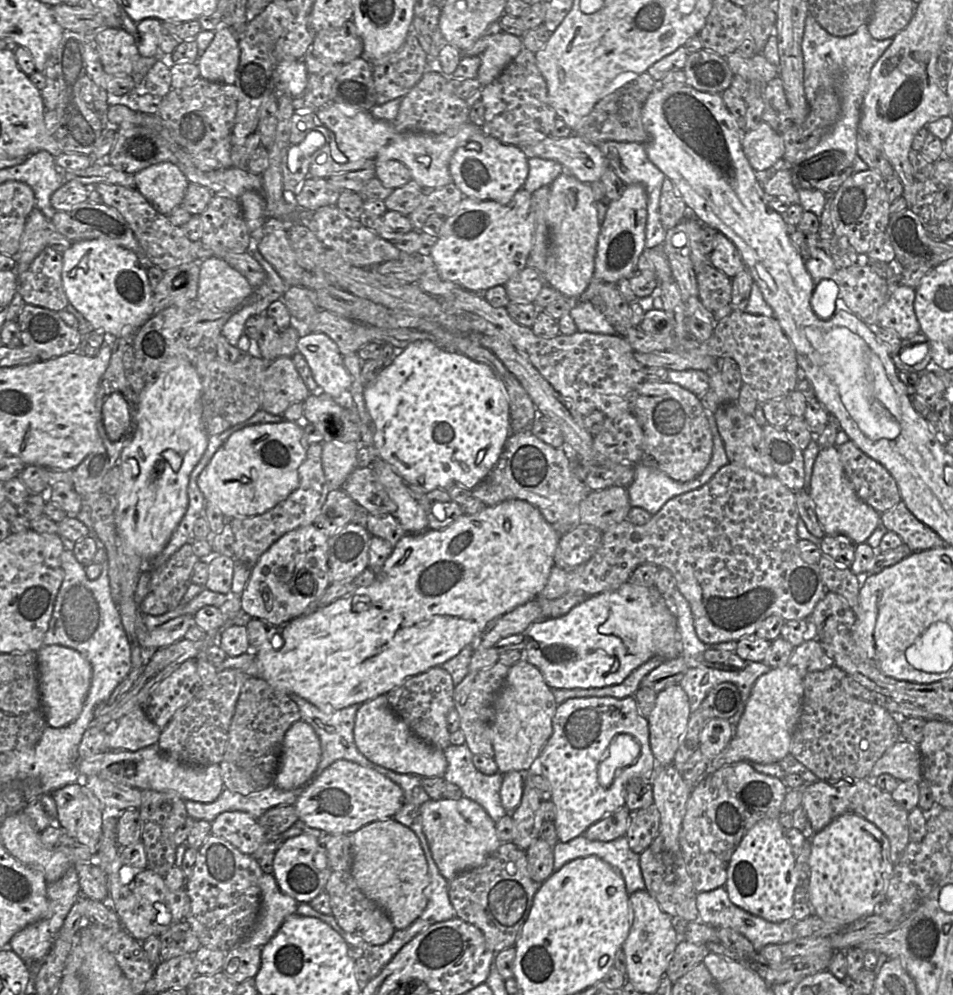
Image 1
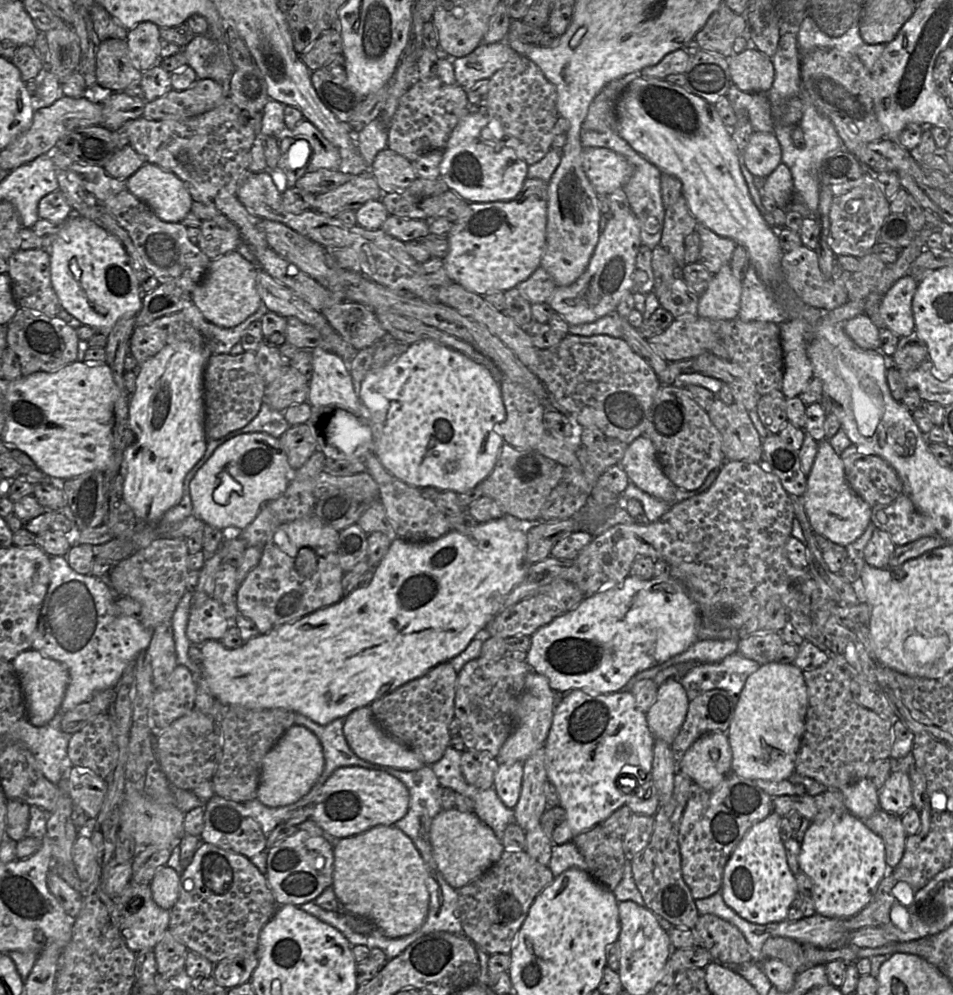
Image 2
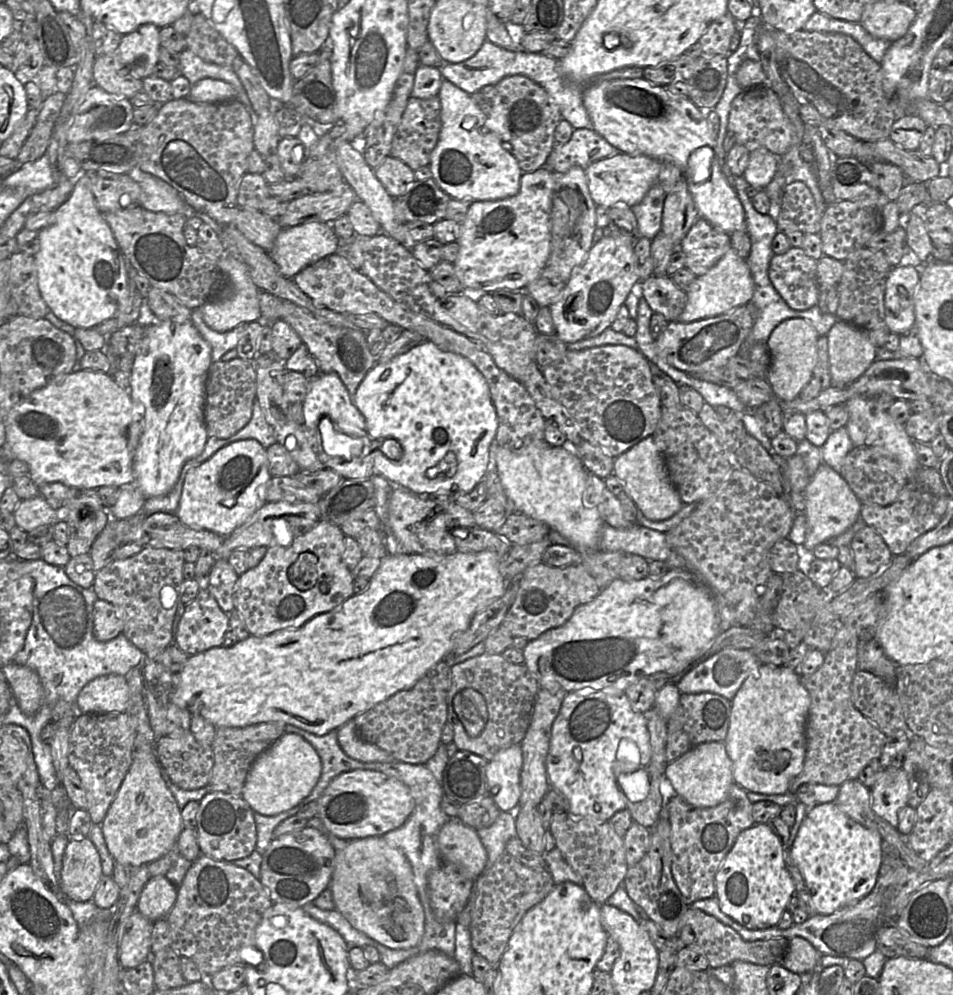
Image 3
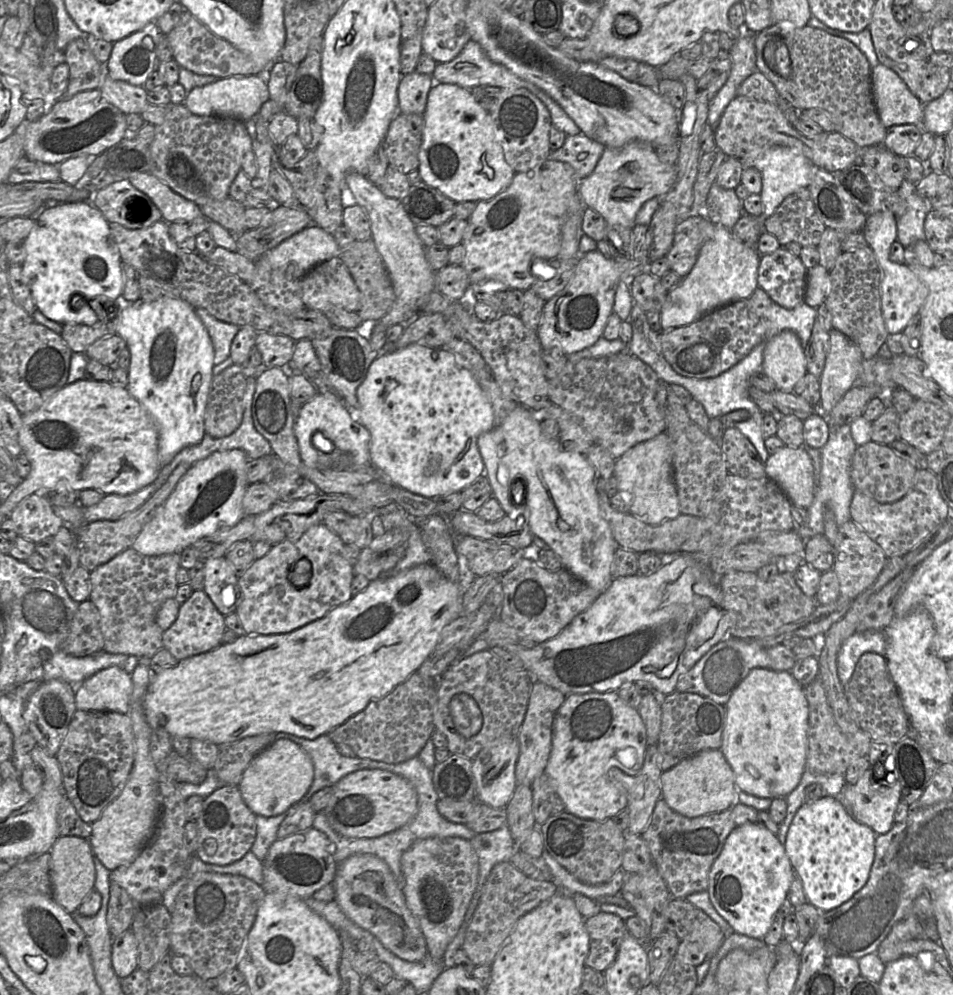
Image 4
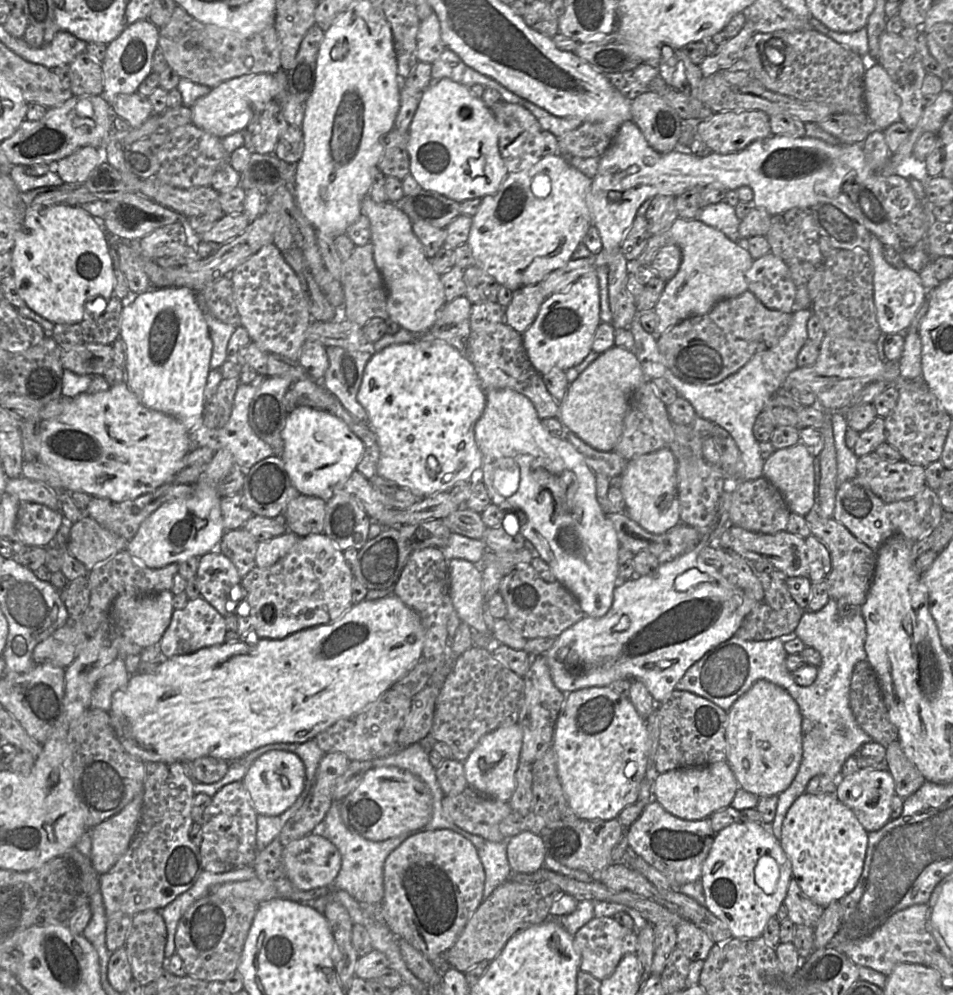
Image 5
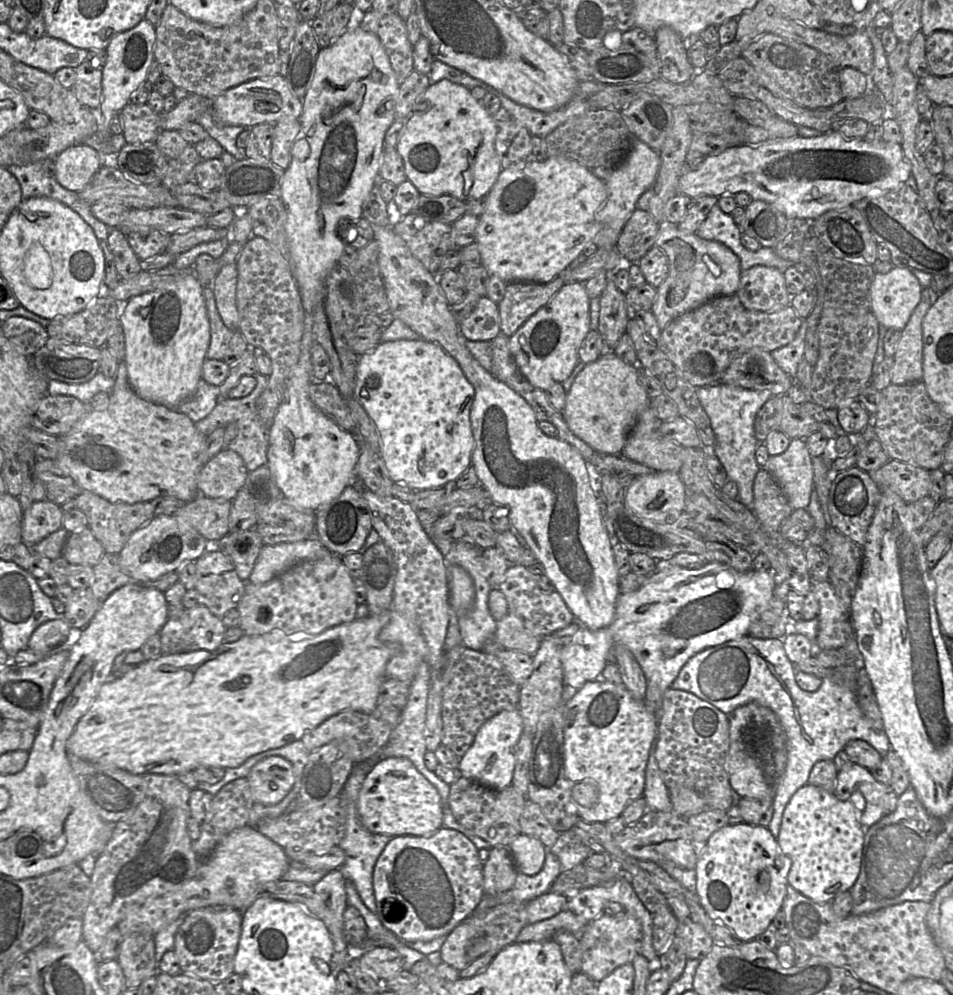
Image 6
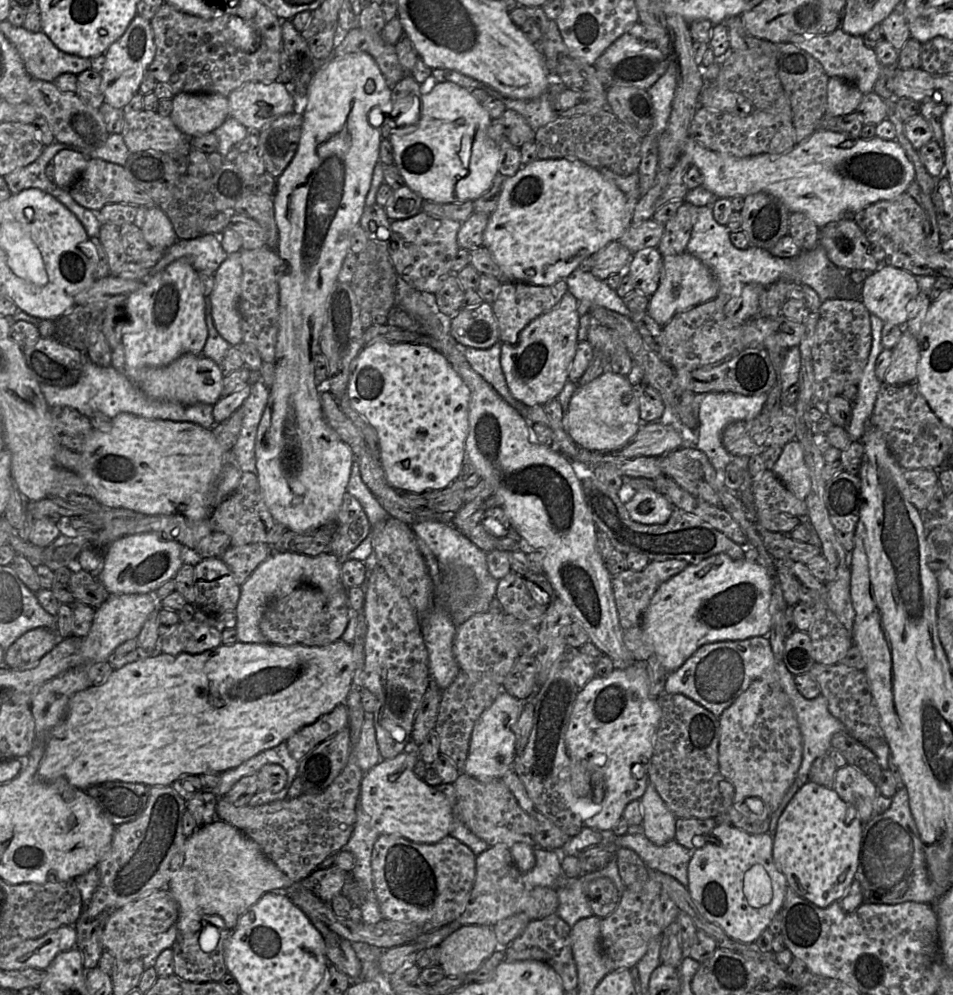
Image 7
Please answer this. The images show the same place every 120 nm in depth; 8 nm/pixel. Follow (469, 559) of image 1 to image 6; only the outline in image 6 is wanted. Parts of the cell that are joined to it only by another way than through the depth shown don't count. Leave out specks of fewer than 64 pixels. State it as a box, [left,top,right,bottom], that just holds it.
[66,609,399,776]

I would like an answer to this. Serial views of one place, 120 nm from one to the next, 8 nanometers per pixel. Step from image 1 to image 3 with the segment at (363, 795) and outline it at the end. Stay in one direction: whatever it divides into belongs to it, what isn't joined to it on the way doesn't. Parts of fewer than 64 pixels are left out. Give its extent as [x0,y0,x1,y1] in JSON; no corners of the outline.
[317,769,414,840]

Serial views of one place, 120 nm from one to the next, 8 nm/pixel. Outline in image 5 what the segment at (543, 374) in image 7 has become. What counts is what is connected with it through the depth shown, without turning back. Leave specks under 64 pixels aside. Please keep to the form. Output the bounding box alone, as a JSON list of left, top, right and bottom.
[522,270,600,375]

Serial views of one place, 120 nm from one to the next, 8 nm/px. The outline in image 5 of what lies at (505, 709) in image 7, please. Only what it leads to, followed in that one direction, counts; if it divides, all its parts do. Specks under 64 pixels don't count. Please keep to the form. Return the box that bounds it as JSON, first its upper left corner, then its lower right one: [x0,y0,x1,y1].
[463,723,523,802]

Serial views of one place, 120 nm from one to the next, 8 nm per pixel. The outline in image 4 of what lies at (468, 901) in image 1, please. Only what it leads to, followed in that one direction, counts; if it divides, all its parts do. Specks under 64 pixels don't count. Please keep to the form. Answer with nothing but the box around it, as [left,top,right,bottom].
[461,861,558,966]

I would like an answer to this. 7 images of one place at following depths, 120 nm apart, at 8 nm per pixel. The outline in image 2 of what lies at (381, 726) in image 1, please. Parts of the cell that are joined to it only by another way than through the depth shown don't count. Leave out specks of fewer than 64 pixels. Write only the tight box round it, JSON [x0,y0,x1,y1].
[343,706,426,770]

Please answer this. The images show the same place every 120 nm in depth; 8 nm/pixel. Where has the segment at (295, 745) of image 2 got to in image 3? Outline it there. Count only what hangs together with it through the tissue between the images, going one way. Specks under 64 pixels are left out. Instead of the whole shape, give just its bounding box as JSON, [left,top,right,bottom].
[241,733,321,816]

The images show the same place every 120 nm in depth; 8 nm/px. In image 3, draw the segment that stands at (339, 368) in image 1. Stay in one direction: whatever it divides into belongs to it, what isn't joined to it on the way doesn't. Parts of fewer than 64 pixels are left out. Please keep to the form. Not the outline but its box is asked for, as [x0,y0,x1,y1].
[302,373,366,439]

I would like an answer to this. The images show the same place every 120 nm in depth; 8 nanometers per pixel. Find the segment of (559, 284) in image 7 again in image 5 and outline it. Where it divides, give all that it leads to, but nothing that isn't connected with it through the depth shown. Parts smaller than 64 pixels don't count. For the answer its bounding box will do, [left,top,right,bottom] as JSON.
[504,284,548,333]

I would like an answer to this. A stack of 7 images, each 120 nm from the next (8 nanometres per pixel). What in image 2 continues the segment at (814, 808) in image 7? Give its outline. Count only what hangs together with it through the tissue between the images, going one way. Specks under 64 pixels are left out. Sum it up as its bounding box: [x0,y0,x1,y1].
[799,812,889,919]

